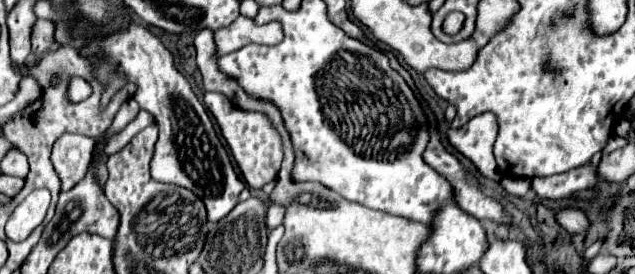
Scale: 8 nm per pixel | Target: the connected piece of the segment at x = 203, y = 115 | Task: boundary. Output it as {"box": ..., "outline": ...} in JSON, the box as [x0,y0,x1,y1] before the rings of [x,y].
{"box":[79,21,245,223],"outline":[[[125,21],[117,35],[95,37],[89,45],[81,47],[79,53],[89,59],[95,81],[105,85],[101,93],[103,109],[125,83],[133,81],[137,85],[139,107],[149,111],[159,127],[155,155],[151,159],[151,177],[159,183],[191,189],[205,203],[209,223],[229,215],[237,205],[237,197],[245,189],[245,183],[235,173],[229,153],[217,139],[207,109],[195,97],[189,81],[175,69],[173,55],[163,43],[151,35],[147,27]]]}

